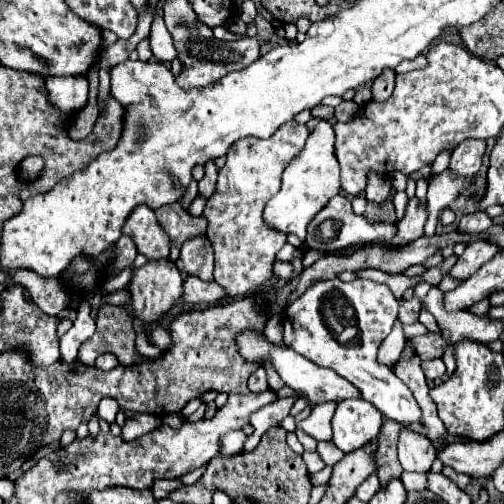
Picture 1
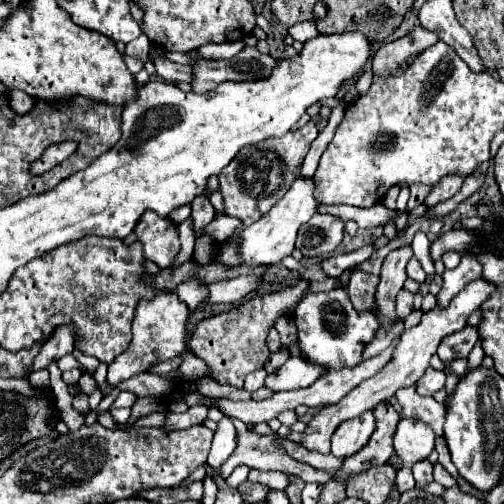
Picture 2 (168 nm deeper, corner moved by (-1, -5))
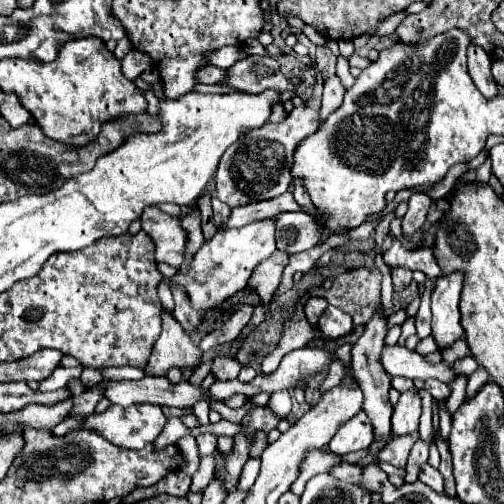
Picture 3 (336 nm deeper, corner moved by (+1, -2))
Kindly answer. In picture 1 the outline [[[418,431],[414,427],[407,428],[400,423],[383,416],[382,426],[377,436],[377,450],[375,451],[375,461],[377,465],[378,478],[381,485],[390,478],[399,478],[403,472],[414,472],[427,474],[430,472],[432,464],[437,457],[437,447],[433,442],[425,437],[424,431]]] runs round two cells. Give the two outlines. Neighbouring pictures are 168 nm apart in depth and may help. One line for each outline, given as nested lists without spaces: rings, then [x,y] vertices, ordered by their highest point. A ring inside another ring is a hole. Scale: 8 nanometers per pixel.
[[[383,416],[382,426],[377,436],[377,450],[375,461],[377,465],[378,478],[381,485],[390,478],[399,478],[403,469],[398,460],[397,448],[400,432],[403,425]]]
[[[403,427],[398,439],[398,460],[403,472],[427,474],[437,457],[437,447],[425,437],[424,431]]]

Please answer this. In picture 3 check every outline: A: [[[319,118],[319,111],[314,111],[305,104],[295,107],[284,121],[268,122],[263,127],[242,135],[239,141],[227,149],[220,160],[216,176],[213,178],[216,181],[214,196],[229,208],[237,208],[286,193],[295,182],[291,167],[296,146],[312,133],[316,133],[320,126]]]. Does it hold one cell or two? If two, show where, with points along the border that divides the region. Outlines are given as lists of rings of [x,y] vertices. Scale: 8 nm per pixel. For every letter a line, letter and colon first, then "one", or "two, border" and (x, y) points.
A: one

